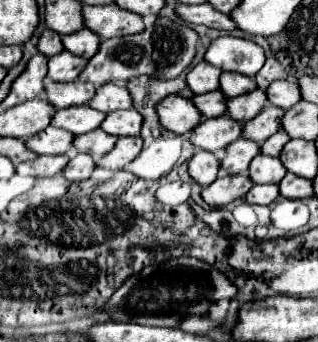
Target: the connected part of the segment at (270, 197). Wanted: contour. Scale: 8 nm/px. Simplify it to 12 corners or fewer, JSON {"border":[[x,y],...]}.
{"border":[[257,184],[245,196],[249,204],[271,206],[277,184]]}

